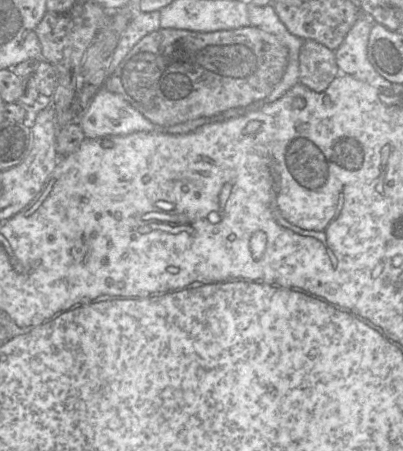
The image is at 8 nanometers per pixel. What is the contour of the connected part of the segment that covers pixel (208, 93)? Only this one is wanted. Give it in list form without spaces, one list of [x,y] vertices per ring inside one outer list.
[[[255,26],[214,32],[160,28],[132,48],[102,88],[122,95],[152,123],[172,126],[264,100],[282,79],[287,64],[287,47],[275,35]]]

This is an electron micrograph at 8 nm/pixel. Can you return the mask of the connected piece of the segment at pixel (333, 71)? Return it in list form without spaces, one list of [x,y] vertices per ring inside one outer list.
[[[312,39],[303,41],[299,68],[299,82],[315,92],[325,91],[340,74],[334,51]]]

